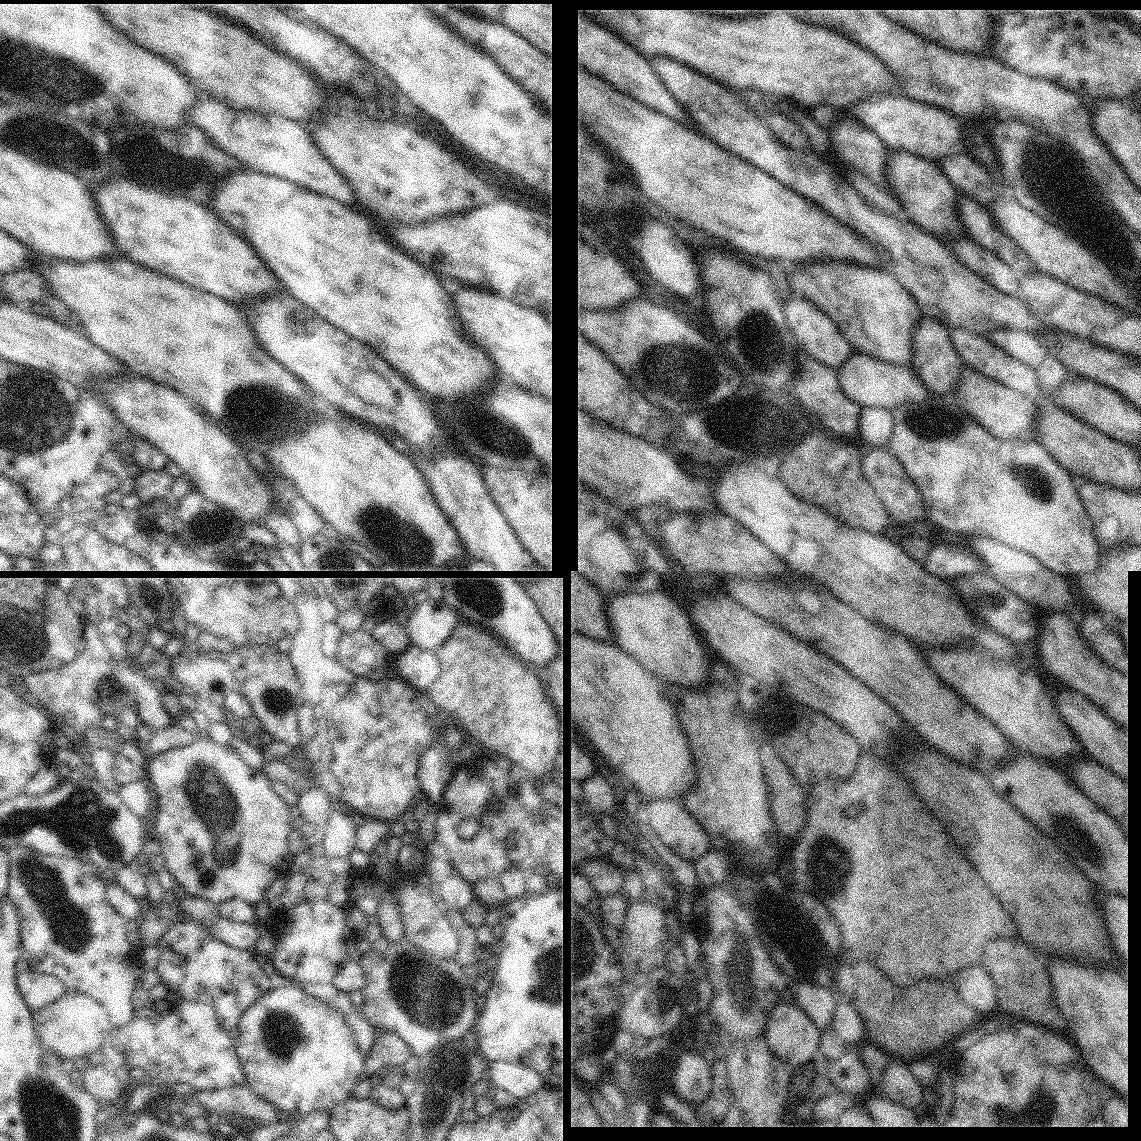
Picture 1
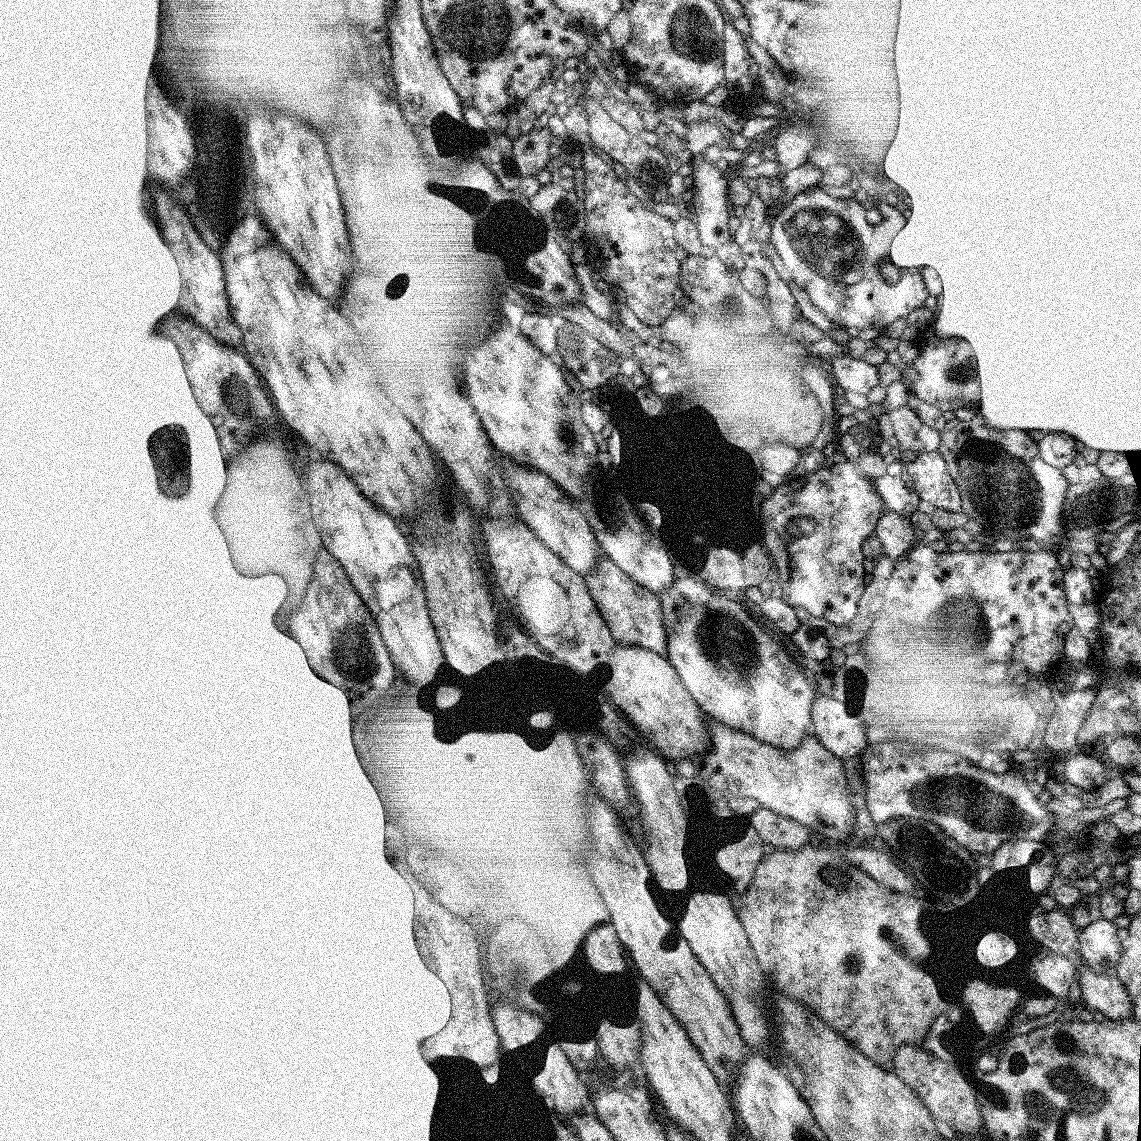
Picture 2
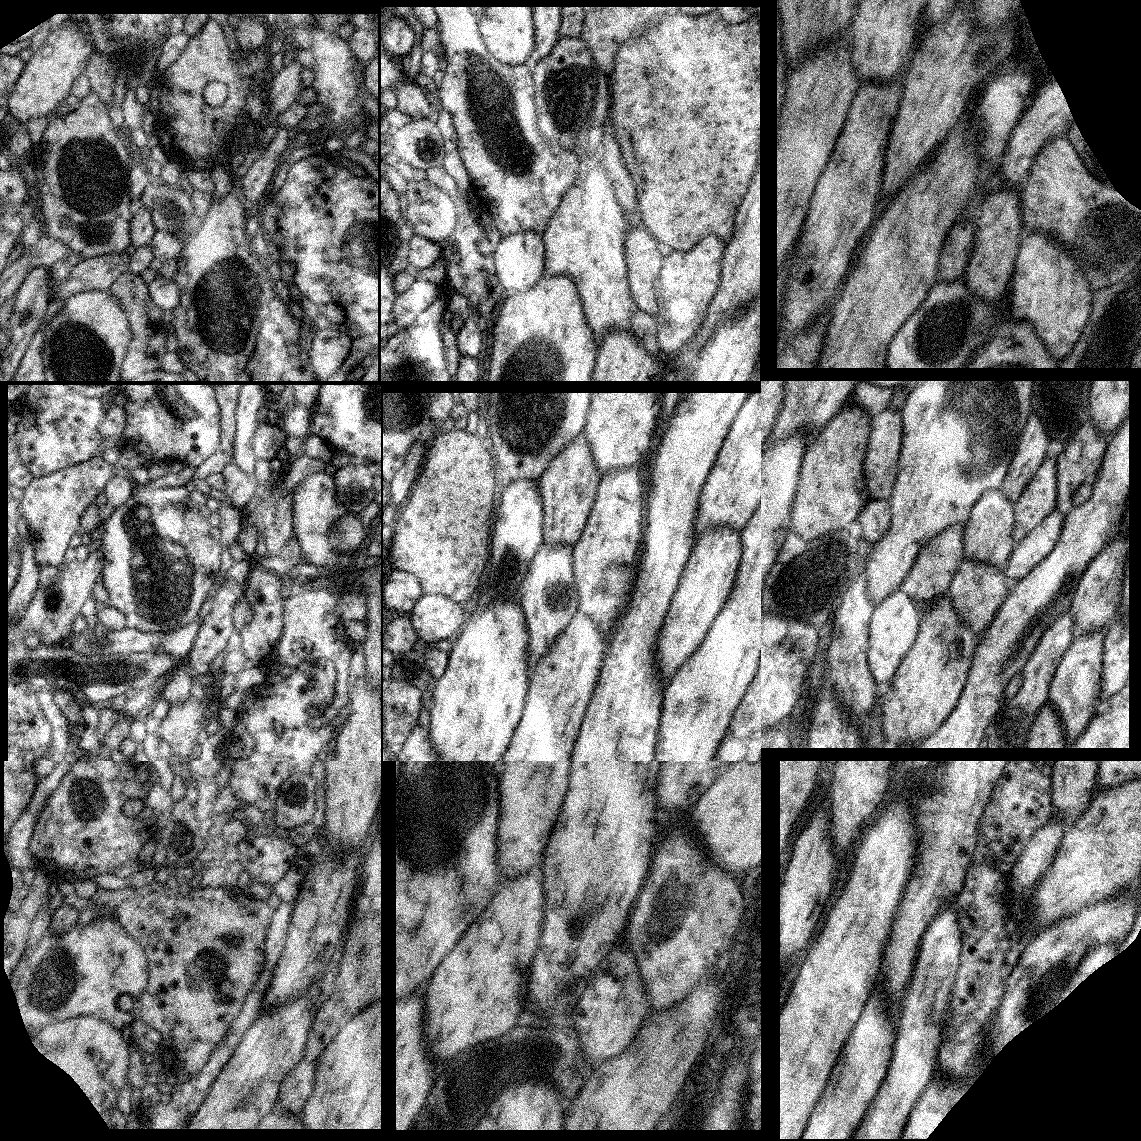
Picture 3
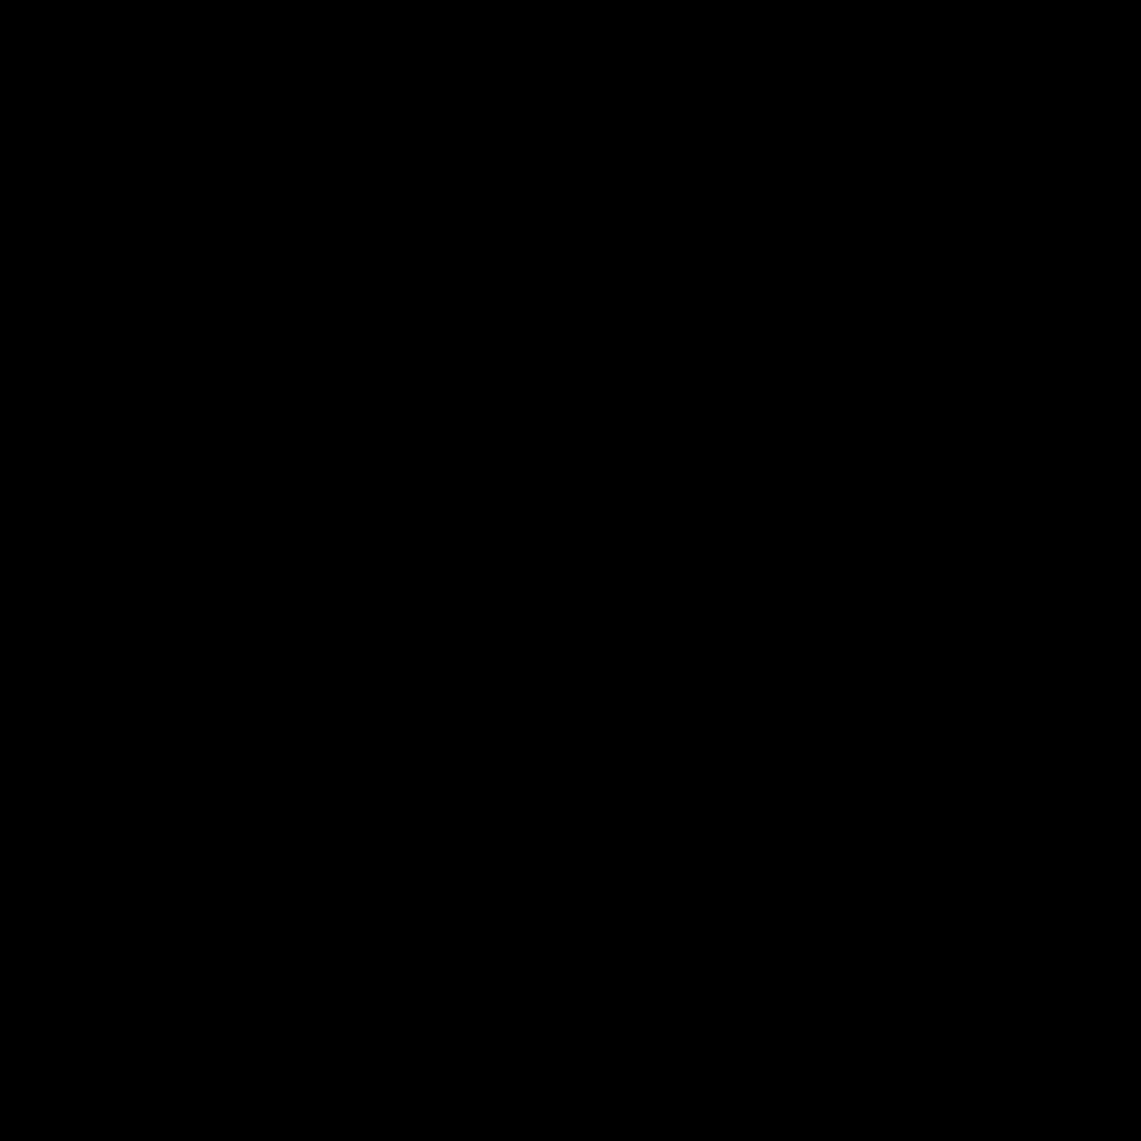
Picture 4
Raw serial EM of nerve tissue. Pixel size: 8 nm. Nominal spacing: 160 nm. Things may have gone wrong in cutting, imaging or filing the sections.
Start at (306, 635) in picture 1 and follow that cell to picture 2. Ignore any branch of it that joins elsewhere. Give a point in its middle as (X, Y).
(690, 332)

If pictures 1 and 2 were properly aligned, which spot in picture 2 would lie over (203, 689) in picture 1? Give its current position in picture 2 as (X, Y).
(725, 228)

